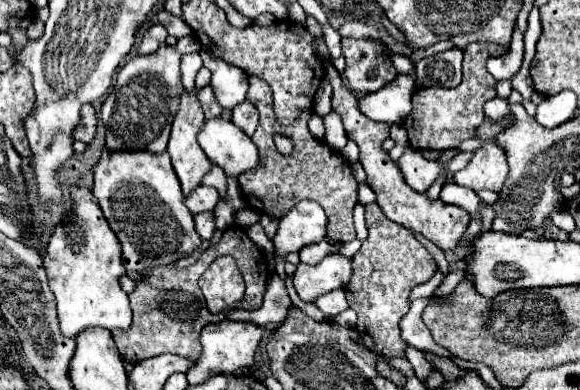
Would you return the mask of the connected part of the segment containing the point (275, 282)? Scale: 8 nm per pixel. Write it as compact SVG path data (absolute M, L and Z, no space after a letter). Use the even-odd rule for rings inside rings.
M275 271L269 276L265 294L263 305L257 311L235 309L229 315L229 319L233 319L233 321L253 321L257 325L281 323L287 317L287 311L291 307L291 297L287 293L285 281Z

